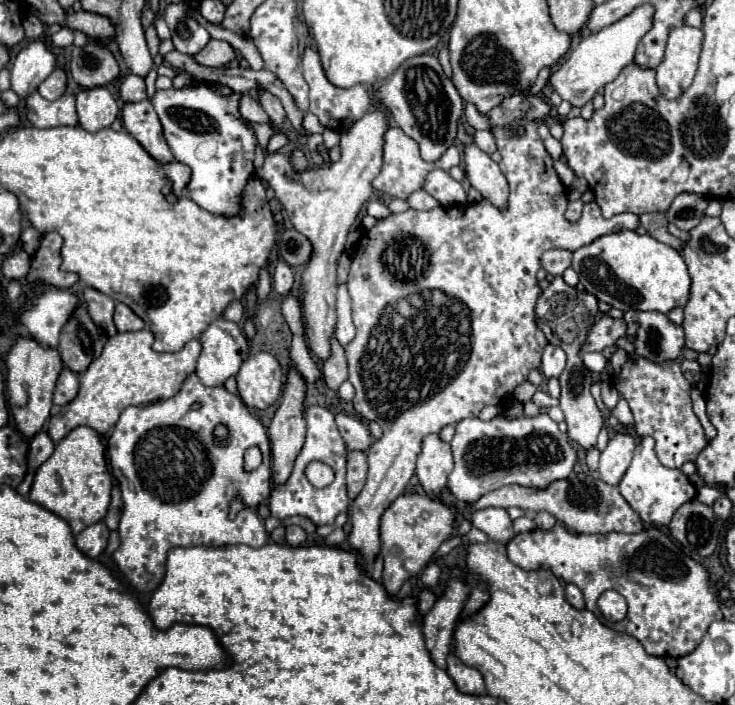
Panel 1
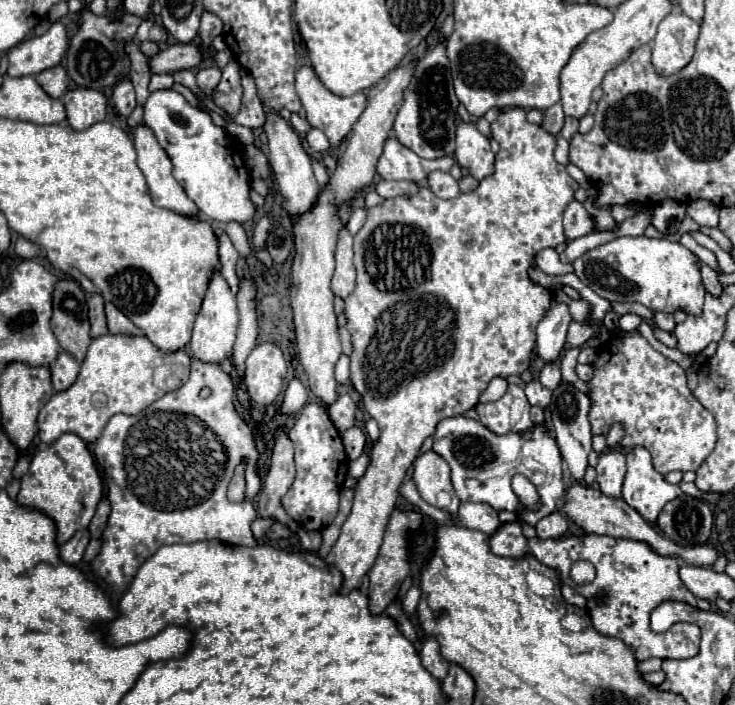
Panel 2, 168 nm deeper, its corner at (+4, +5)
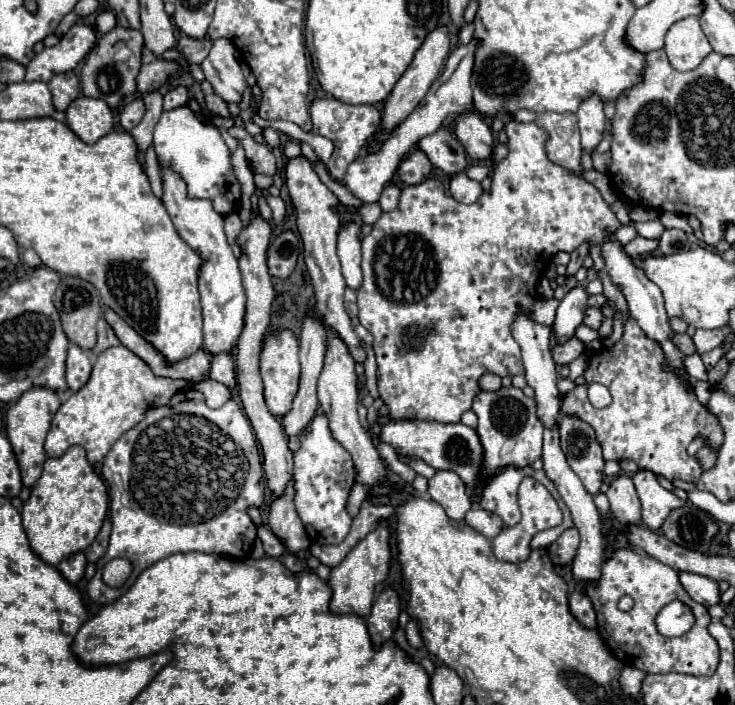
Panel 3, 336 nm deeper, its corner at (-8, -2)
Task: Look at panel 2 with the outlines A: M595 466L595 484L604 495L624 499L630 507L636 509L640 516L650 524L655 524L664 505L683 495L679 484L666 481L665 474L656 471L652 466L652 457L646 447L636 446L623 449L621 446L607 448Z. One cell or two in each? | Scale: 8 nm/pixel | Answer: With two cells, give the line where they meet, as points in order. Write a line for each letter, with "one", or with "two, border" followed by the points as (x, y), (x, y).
A: two, border (626, 449), (624, 452), (626, 472), (621, 485), (621, 497)

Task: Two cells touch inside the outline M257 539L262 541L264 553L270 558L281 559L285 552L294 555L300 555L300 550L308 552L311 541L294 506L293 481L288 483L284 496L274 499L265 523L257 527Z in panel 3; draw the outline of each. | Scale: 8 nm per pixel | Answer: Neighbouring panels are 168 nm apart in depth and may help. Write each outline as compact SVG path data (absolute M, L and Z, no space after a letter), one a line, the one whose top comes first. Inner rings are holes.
M293 481L288 483L284 496L274 499L265 524L279 538L287 553L300 555L300 550L308 552L311 541L294 506Z
M265 523L257 527L257 539L262 541L264 553L270 558L281 559L281 556L286 552L279 538L274 536Z

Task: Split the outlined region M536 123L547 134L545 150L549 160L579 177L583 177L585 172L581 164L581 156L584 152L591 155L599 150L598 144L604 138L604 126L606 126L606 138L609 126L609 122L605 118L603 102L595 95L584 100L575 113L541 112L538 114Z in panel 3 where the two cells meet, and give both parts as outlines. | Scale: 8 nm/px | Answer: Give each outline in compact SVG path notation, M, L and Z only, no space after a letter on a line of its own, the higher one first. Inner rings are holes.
M593 95L592 97L588 98L587 100L584 100L582 104L580 104L580 107L578 108L578 111L575 112L578 120L578 127L581 135L581 147L582 151L585 153L591 155L595 151L599 150L600 147L598 147L598 144L602 142L602 138L604 138L604 126L606 126L606 138L607 138L607 128L609 126L609 122L607 121L607 118L605 118L605 113L603 110L603 102L600 101L600 98Z
M541 112L536 123L547 134L545 150L549 160L575 176L583 177L585 169L581 156L584 151L576 114Z

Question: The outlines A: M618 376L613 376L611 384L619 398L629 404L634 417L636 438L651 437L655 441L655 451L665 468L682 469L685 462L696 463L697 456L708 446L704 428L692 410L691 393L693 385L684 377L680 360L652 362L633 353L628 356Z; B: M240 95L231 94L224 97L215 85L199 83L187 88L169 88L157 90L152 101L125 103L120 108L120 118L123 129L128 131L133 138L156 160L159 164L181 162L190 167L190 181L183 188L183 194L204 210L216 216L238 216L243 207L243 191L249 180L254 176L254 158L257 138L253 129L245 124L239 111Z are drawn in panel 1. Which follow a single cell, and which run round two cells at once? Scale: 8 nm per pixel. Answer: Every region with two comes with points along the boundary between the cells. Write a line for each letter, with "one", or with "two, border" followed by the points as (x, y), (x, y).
A: one
B: two, border (151, 102), (153, 110), (161, 123), (163, 138), (175, 160)

